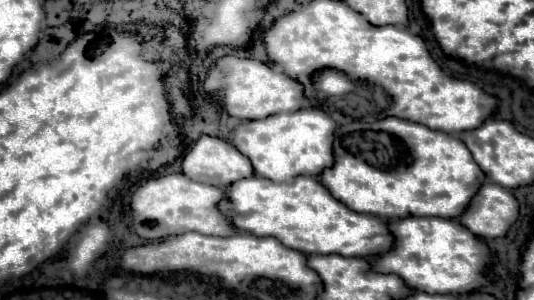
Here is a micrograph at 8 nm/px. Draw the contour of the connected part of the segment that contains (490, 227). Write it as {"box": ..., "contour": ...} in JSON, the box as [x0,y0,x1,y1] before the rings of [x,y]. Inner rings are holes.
{"box":[458,182,518,238],"contour":[[[484,182],[458,220],[480,238],[498,238],[508,232],[516,216],[518,202],[512,192],[494,182]]]}

